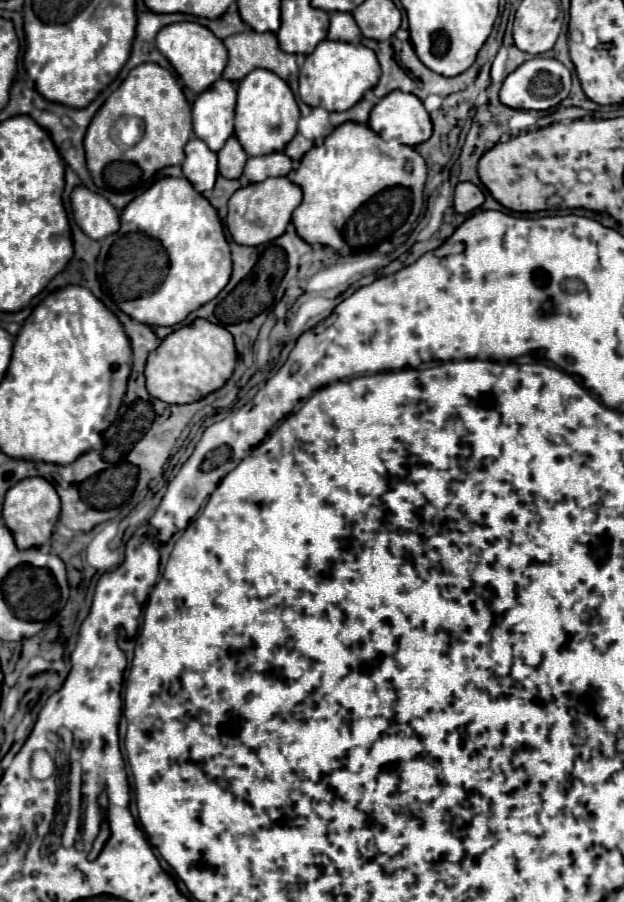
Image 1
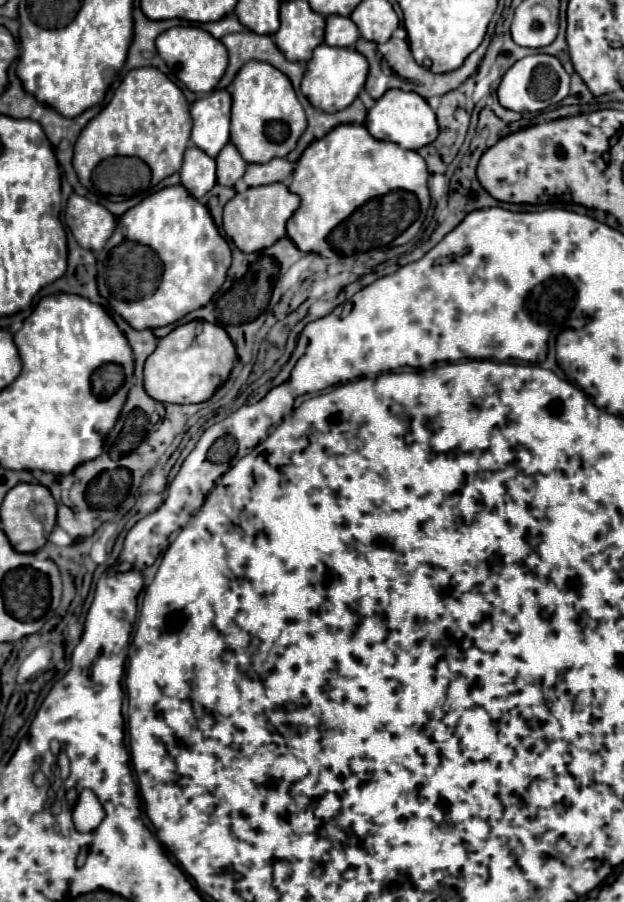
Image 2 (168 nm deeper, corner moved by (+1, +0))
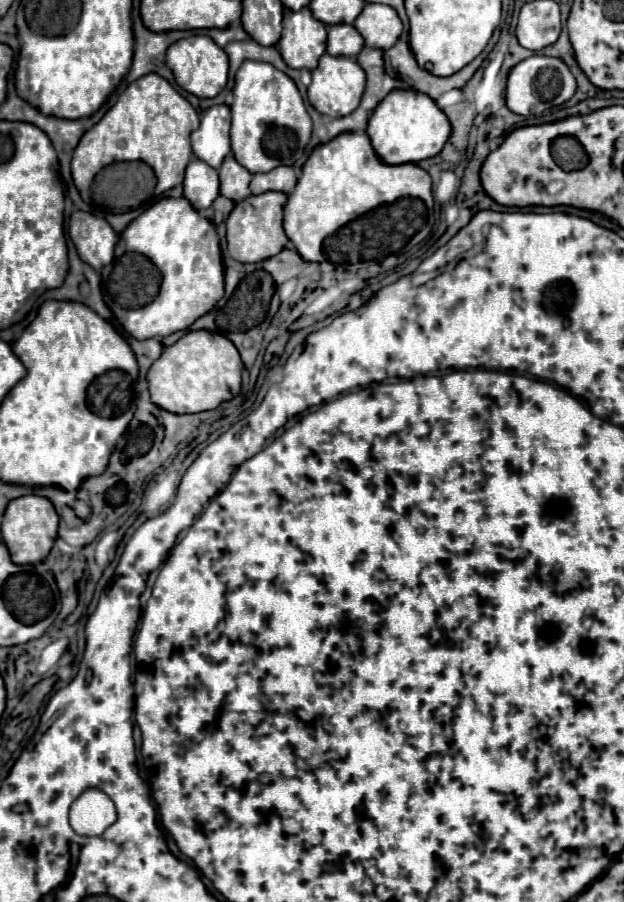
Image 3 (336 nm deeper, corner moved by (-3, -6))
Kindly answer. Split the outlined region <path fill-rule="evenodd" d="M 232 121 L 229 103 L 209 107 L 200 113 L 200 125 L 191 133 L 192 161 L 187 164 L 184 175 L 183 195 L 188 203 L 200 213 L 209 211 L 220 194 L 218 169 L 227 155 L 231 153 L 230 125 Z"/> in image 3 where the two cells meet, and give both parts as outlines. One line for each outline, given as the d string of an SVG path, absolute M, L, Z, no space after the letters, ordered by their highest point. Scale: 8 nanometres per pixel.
M229 103L209 107L200 113L200 125L191 133L192 156L215 170L231 153Z
M193 157L187 164L182 186L182 197L188 199L196 211L205 213L203 209L209 211L220 194L218 170Z

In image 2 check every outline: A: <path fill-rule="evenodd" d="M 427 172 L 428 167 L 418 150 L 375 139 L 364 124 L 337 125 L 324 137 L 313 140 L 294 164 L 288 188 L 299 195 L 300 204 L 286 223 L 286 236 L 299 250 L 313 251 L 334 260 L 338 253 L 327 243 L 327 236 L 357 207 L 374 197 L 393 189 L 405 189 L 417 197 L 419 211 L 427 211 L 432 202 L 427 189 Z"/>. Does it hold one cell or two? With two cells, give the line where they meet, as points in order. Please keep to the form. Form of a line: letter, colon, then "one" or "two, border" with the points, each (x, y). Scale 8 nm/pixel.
A: one

